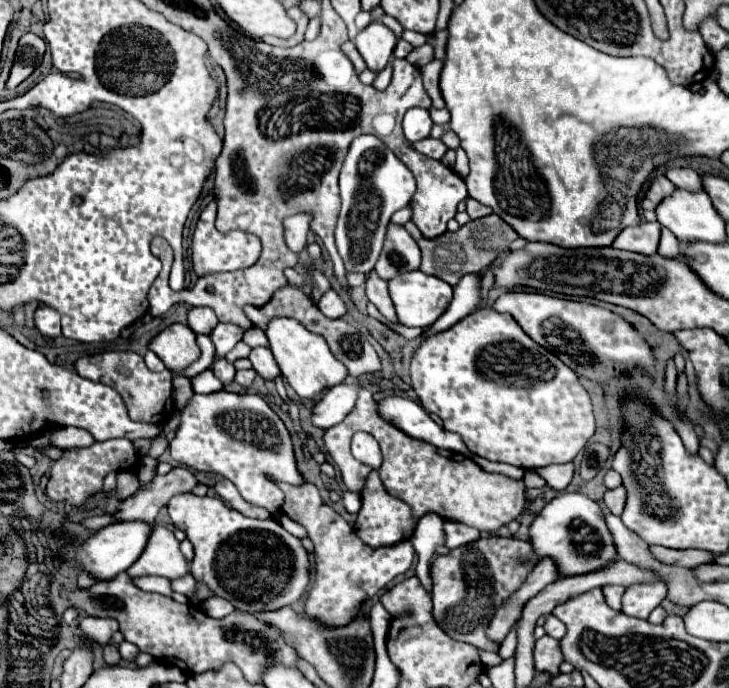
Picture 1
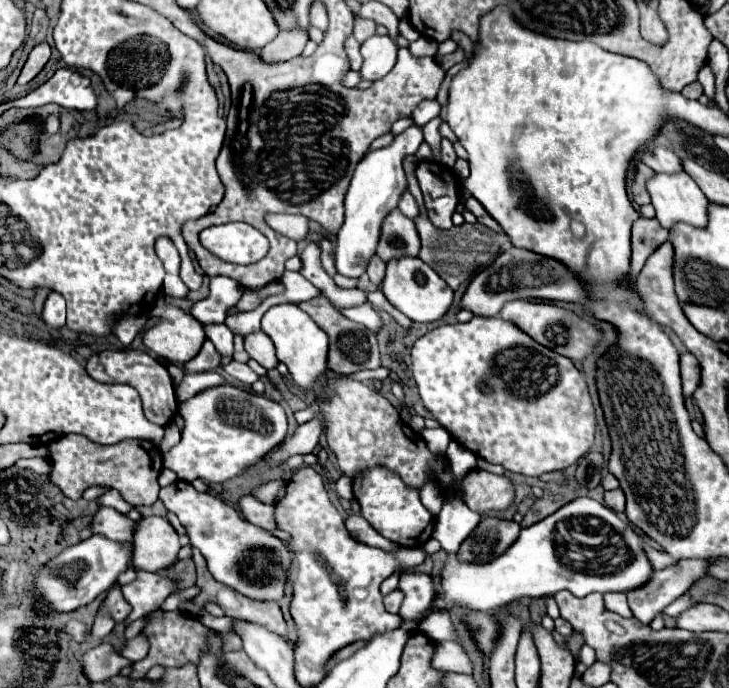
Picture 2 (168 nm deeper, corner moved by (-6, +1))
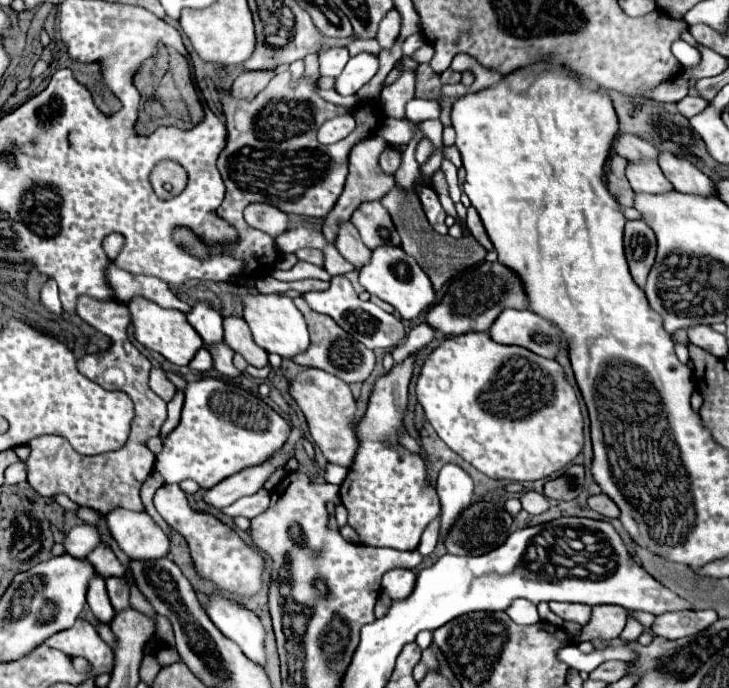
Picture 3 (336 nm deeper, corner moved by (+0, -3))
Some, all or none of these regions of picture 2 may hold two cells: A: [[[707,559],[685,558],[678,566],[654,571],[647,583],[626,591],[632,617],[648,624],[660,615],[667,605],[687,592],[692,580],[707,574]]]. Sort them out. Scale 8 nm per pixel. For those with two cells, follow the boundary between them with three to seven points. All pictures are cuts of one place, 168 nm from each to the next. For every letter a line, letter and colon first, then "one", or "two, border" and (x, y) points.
A: one

